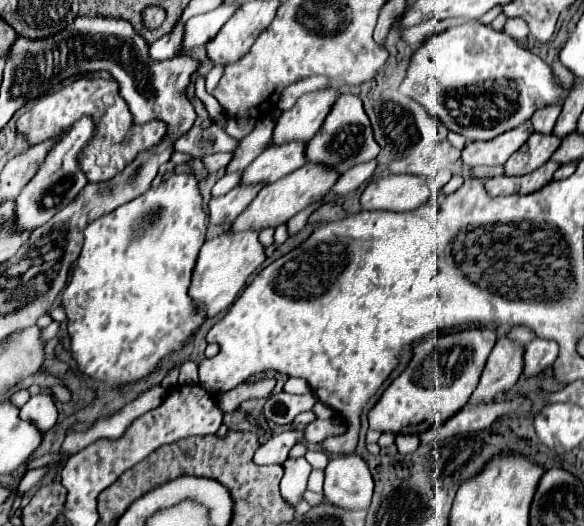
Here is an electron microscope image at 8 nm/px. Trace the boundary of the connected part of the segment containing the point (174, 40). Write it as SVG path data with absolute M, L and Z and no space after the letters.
M178 25L174 27L172 33L164 35L162 39L158 39L156 43L150 45L148 49L148 55L156 61L164 61L164 59L172 59L174 55L178 55L180 51L180 41L182 41L182 35L184 35L184 27Z

